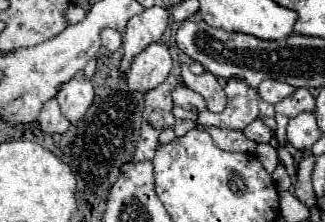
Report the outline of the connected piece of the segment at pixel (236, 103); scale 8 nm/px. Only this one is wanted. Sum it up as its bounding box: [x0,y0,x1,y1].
[174,79,258,137]

